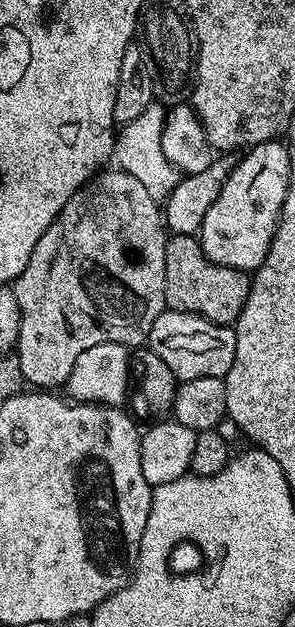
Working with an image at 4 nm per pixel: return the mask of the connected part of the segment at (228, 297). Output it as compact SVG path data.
M170 235L165 241L165 307L171 312L190 312L196 316L207 318L213 324L226 326L236 325L241 311L247 302L251 276L248 272L241 272L237 268L228 268L216 264L205 256L201 249L201 241L196 235Z

